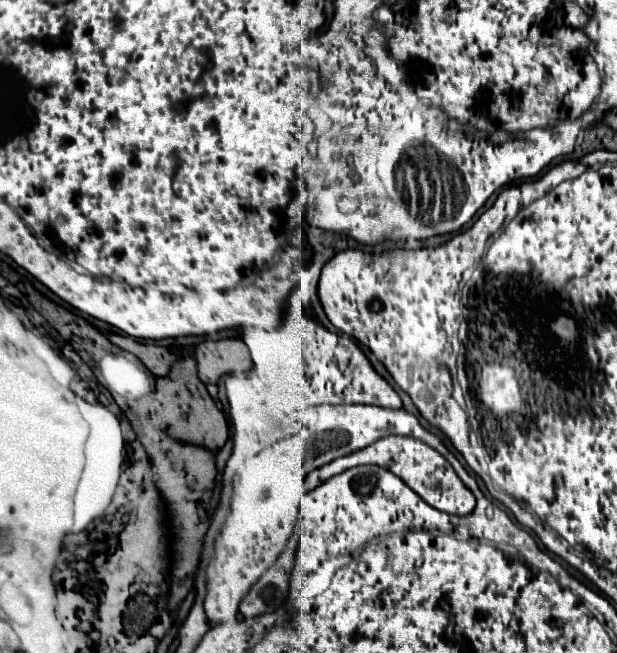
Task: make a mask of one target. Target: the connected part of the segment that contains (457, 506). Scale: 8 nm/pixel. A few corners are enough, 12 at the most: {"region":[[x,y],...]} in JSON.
{"region":[[387,436],[307,476],[359,464],[389,468],[429,506],[465,516],[473,492],[431,446]]}

